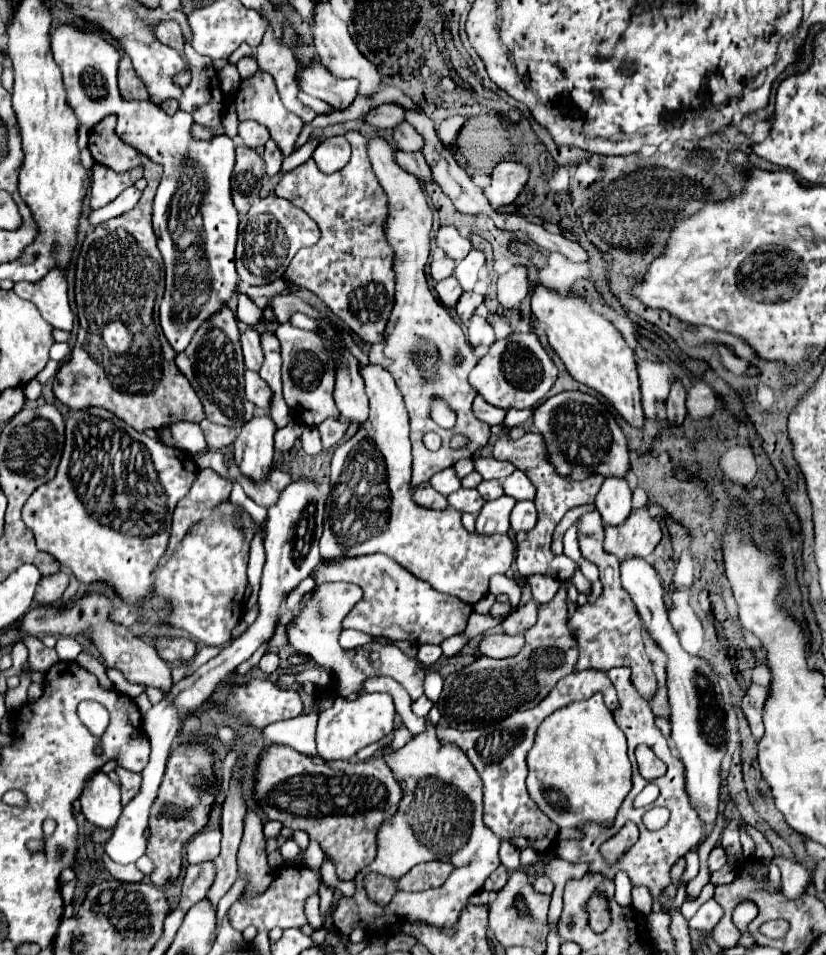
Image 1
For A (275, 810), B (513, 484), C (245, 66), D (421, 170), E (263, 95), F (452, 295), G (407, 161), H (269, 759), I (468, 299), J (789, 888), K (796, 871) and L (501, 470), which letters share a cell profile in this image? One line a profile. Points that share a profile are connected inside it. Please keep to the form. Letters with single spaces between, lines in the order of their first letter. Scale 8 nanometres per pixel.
A H
B
C
D G
E
F
I
J K
L

